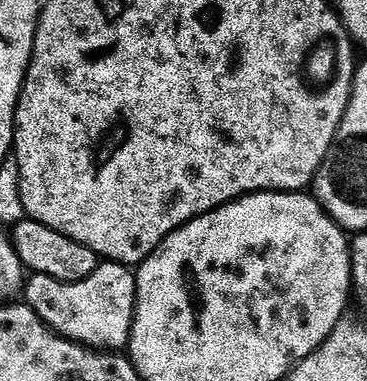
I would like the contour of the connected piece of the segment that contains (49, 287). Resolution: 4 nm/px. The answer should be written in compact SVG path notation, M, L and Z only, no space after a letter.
M104 262L94 270L94 274L90 274L90 278L73 284L64 284L61 280L55 280L46 274L32 274L27 277L22 296L28 307L38 314L38 318L47 328L57 332L59 336L65 336L67 340L83 344L86 348L109 352L120 352L128 347L132 315L136 309L136 273L131 267Z

